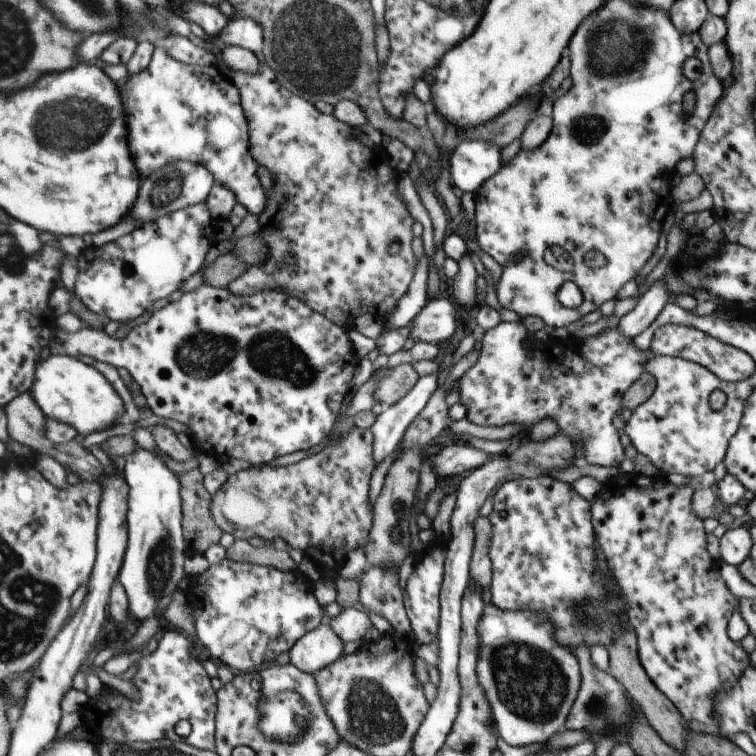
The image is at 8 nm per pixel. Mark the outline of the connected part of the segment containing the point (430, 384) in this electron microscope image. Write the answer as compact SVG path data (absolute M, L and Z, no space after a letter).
M437 374L418 378L414 388L396 404L385 406L376 422L370 426L373 436L373 454L375 465L384 467L386 458L396 450L400 440L406 434L410 422L426 407L430 396L438 387Z

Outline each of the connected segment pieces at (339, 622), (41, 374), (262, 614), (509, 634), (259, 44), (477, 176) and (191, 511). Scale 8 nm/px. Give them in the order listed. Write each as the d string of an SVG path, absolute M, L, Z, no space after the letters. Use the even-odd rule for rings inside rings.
M356 608L342 609L342 612L335 618L329 619L330 628L344 642L363 640L372 622L366 614Z
M47 355L36 368L35 384L29 392L42 413L51 420L70 424L80 435L108 430L112 422L124 414L124 402L108 380L93 366L86 366L77 358L67 355Z
M228 559L212 564L201 576L188 576L186 594L190 598L196 636L207 654L220 664L242 673L257 671L275 663L279 654L289 652L304 634L318 628L324 615L312 588L302 576L272 566L257 566Z
M488 602L477 632L476 675L488 698L498 735L510 746L524 747L544 743L561 732L578 695L581 672L570 648L556 644L548 616L504 611Z
M230 18L218 37L207 41L212 41L212 46L218 55L222 48L228 48L228 46L243 47L259 53L263 48L263 31L260 24L252 18Z
M484 138L462 140L449 159L453 186L464 193L476 193L503 168L501 151L500 146L485 142Z
M199 468L179 475L183 481L184 529L193 553L202 554L212 544L219 544L223 532L211 514L211 498L204 488Z

